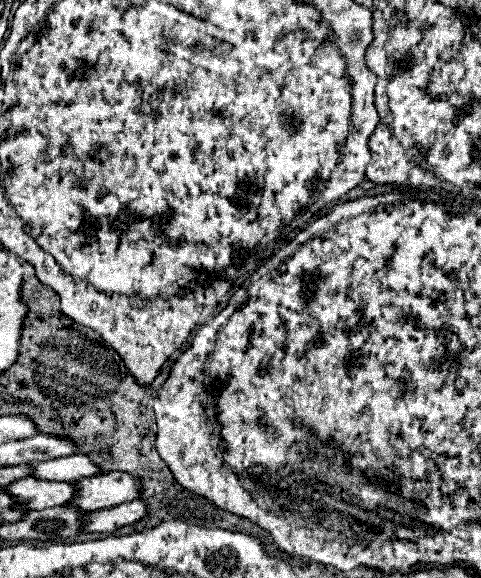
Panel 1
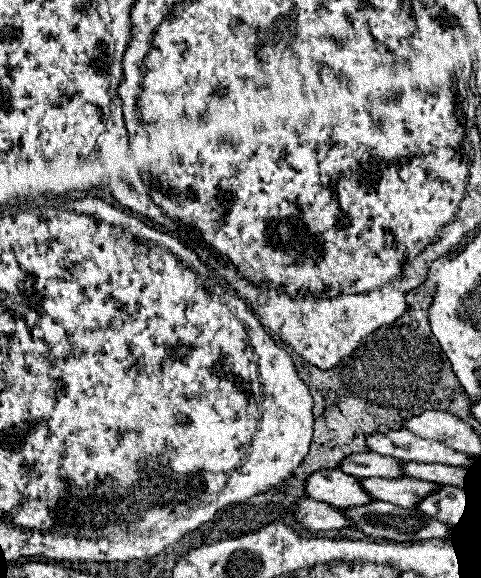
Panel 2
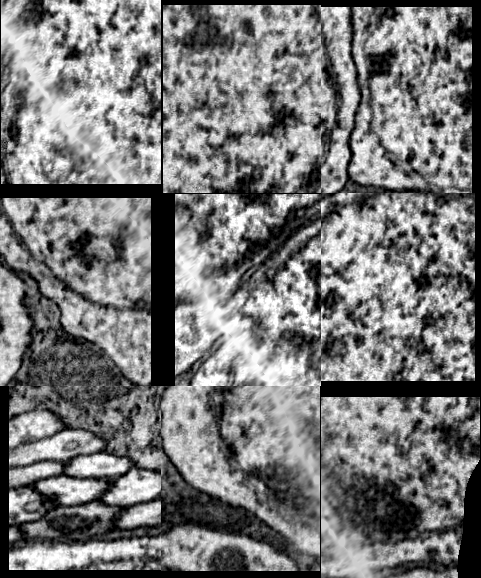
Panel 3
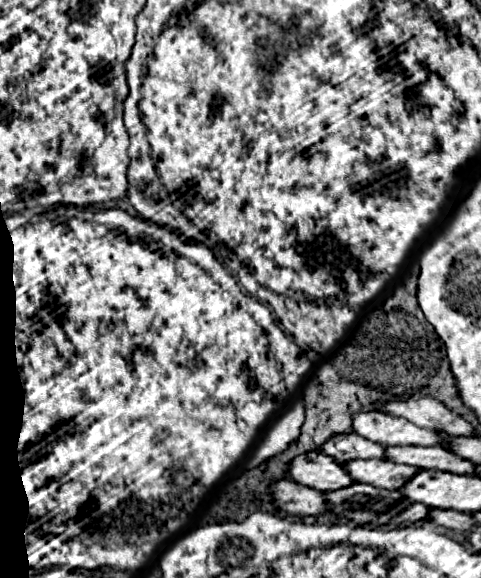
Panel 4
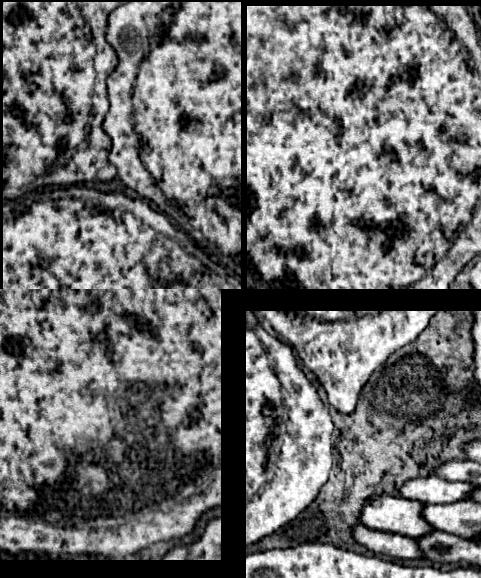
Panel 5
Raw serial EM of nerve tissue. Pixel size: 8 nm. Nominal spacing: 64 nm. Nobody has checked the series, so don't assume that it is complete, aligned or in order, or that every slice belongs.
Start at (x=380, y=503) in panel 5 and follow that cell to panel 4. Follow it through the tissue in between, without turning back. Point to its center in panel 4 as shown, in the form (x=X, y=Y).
(x=316, y=471)

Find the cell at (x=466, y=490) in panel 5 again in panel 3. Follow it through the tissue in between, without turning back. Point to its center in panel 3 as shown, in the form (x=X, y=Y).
(x=103, y=466)

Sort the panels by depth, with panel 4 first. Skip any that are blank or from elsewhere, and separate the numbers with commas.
4, 2, 3, 1, 5

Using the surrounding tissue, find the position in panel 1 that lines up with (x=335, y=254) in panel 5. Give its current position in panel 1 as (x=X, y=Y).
(x=151, y=249)

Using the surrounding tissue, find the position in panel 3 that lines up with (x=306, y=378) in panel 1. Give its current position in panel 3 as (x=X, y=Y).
(x=314, y=370)

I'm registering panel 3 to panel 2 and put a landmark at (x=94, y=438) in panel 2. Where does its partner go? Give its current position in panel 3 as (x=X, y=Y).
(x=369, y=438)

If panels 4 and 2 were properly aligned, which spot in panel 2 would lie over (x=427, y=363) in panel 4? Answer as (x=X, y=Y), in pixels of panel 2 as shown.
(x=428, y=375)

